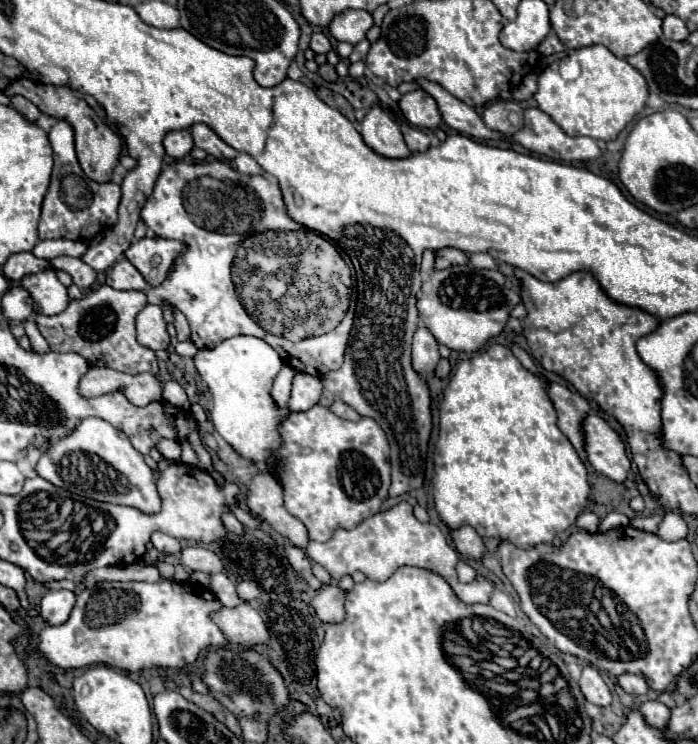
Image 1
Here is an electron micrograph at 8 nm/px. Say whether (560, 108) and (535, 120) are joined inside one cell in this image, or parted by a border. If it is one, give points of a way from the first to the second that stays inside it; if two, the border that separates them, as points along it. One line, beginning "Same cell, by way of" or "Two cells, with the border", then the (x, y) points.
Two cells, with the border (536, 107), (546, 113), (566, 135), (570, 135), (570, 137), (592, 137), (592, 139), (599, 142)

